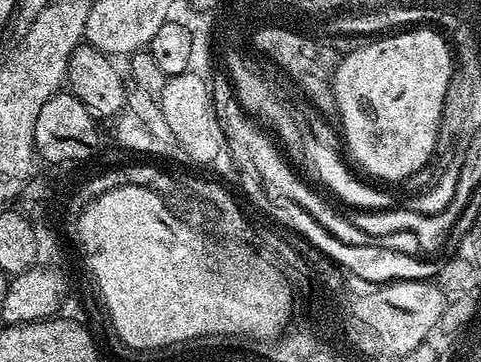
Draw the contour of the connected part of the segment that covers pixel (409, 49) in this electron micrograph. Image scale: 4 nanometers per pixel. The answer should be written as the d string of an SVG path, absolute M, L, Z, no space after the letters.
M415 26L372 40L375 40L372 44L363 44L348 56L344 55L335 67L331 88L337 120L343 123L343 136L352 158L369 175L379 180L404 182L421 170L433 154L446 88L453 71L453 52L444 33L431 26Z

